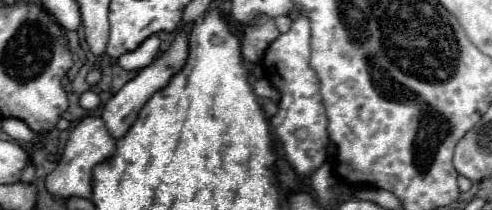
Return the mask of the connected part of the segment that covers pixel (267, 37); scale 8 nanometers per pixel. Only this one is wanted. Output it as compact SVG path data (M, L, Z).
M261 16L251 26L245 28L243 40L243 58L247 64L255 64L261 54L267 50L267 46L279 36L279 30L275 28L275 20Z

